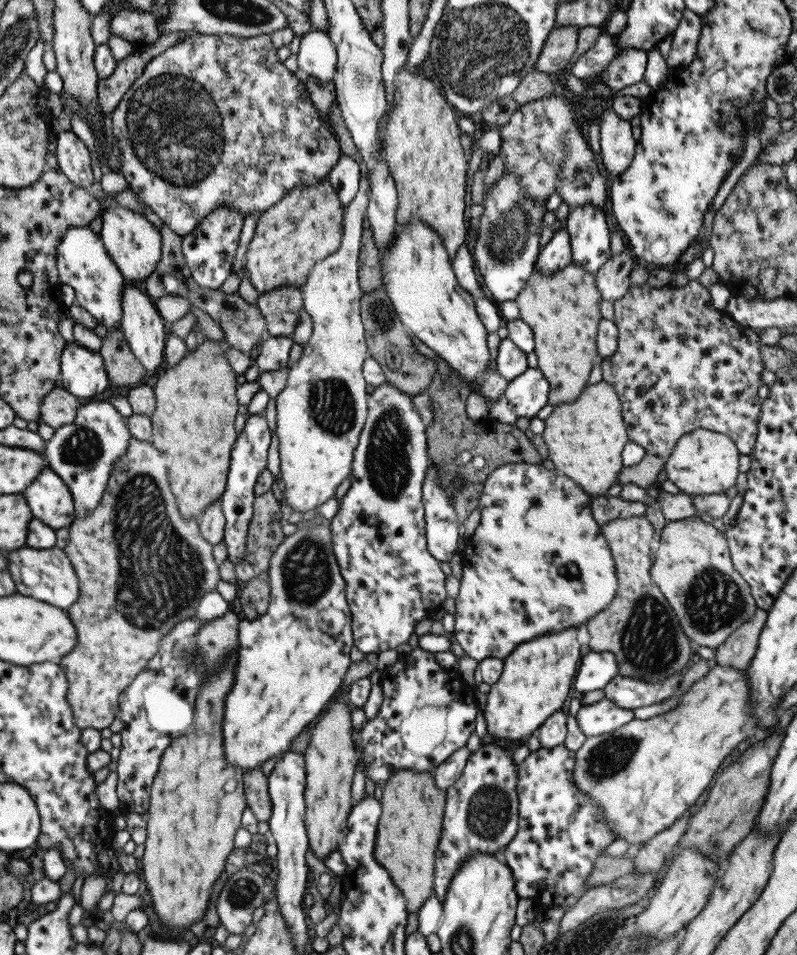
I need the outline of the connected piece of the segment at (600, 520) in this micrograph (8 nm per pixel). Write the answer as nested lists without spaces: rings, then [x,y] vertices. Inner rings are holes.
[[[602,496],[591,499],[591,511],[596,523],[600,526],[616,520],[616,518],[628,518],[631,516],[646,516],[647,505],[641,501],[624,501],[619,496]]]

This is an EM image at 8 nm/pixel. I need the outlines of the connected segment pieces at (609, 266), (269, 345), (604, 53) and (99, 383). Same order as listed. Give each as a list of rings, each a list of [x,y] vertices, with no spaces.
[[[624,247],[621,254],[611,257],[597,270],[595,274],[601,297],[607,301],[615,301],[623,297],[631,284],[631,270],[636,259],[632,252]]]
[[[284,334],[265,336],[260,353],[245,372],[246,380],[258,381],[263,372],[288,369],[292,364],[289,352],[293,343],[293,339]]]
[[[602,32],[594,46],[574,62],[572,74],[581,80],[598,79],[600,83],[610,87],[614,92],[643,81],[647,66],[647,54],[642,50],[634,50],[634,48],[621,50],[620,53],[617,53],[614,38],[614,35]]]
[[[73,341],[64,347],[60,362],[62,388],[74,396],[90,400],[102,394],[110,385],[99,352]]]

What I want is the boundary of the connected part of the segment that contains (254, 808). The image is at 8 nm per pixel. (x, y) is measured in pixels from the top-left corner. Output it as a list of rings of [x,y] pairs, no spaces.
[[[261,768],[243,773],[243,787],[247,807],[260,822],[269,822],[273,805],[269,796],[268,779]]]

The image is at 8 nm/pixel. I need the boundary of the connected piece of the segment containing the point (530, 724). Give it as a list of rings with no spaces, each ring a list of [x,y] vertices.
[[[578,627],[565,628],[560,632],[553,632],[535,636],[528,642],[519,644],[514,652],[503,660],[504,668],[500,678],[491,686],[487,694],[487,703],[482,710],[487,722],[487,732],[492,734],[499,742],[505,738],[508,742],[521,740],[526,735],[530,736],[534,730],[556,711],[560,711],[565,704],[574,676],[579,670],[580,643],[578,643]]]

